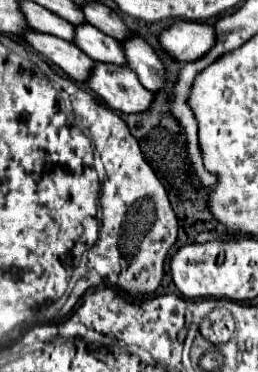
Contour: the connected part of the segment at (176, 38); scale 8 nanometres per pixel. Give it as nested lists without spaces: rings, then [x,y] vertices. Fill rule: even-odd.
[[[176,21],[158,35],[160,47],[180,65],[208,53],[214,41],[212,25],[198,21]]]

